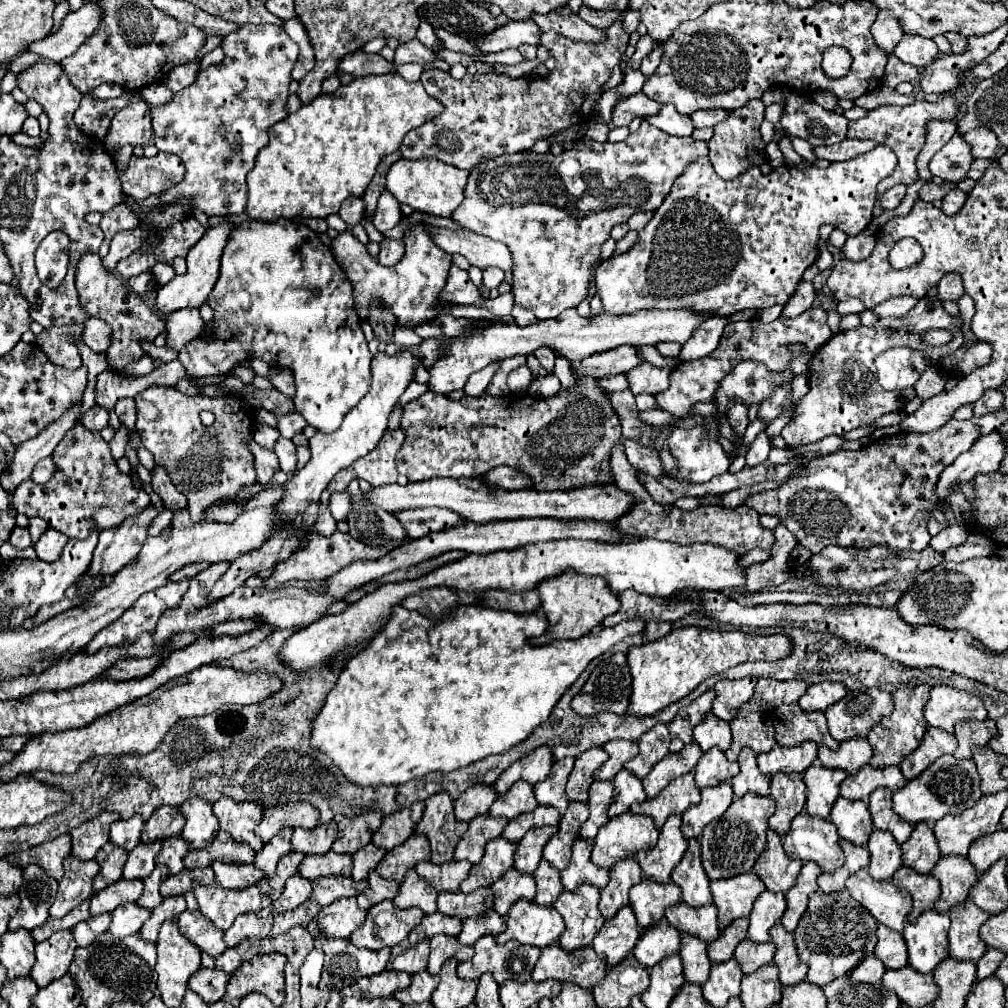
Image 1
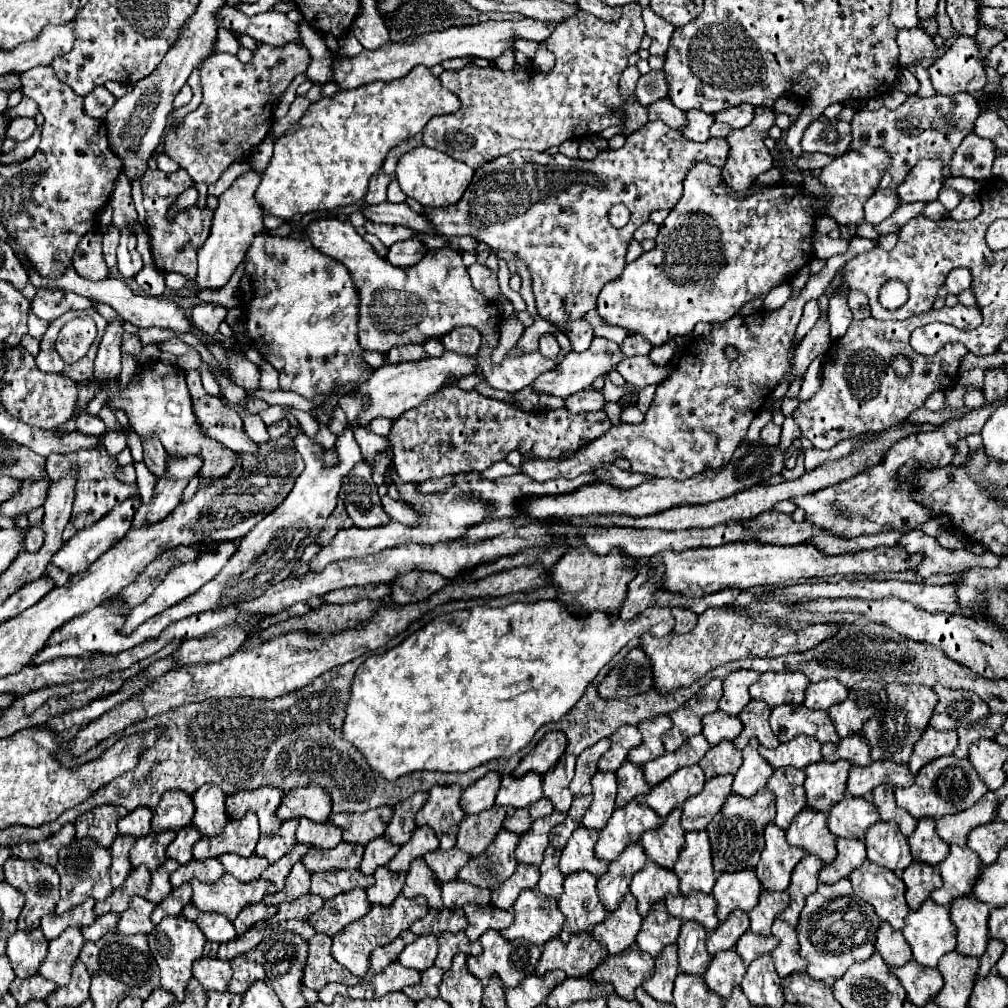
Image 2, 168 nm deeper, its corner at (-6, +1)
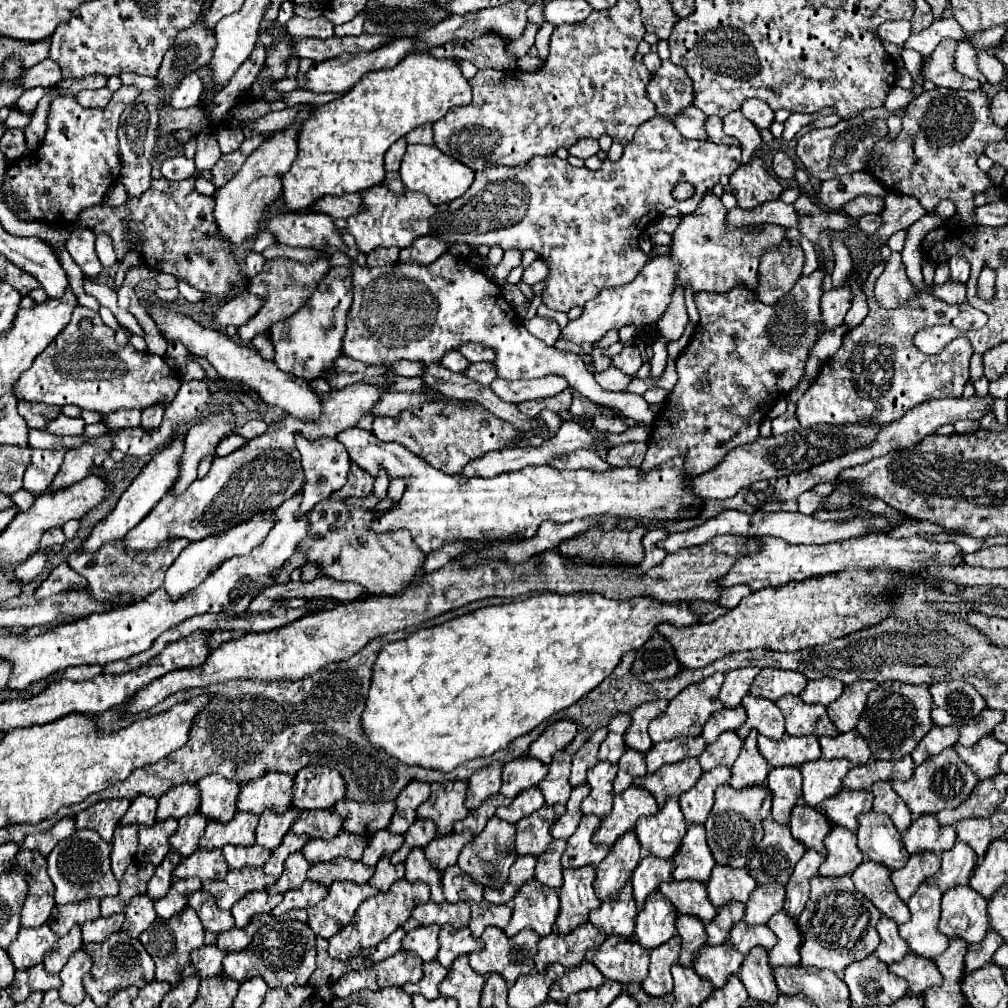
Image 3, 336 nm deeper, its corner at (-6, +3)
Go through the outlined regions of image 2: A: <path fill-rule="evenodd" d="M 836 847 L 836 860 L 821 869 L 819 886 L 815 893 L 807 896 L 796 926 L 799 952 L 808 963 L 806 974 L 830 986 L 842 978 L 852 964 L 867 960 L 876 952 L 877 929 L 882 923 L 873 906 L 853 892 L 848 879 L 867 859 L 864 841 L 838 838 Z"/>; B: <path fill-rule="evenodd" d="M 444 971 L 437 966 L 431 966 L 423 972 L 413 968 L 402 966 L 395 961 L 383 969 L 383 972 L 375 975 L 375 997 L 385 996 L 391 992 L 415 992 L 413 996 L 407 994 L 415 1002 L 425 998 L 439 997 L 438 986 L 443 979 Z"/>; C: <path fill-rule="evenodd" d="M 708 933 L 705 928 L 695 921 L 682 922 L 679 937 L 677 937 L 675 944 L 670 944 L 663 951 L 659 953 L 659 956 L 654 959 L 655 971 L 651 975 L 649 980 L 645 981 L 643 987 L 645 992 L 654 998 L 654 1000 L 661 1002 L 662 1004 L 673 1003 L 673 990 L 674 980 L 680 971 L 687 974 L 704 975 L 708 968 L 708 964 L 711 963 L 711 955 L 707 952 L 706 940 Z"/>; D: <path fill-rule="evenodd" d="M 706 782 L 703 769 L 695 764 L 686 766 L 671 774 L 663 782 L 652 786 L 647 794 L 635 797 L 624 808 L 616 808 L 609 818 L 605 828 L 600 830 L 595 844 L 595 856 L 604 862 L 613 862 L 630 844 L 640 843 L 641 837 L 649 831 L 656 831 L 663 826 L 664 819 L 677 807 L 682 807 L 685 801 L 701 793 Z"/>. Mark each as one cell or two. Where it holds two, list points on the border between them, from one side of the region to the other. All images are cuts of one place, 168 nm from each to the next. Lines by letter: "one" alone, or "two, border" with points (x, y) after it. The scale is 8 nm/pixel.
A: two, border (847, 879), (838, 879), (830, 884), (819, 883)
B: two, border (420, 973), (420, 979), (417, 983), (406, 985), (401, 990)
C: two, border (676, 942), (677, 963), (680, 970)
D: two, border (634, 799), (648, 805), (663, 819)

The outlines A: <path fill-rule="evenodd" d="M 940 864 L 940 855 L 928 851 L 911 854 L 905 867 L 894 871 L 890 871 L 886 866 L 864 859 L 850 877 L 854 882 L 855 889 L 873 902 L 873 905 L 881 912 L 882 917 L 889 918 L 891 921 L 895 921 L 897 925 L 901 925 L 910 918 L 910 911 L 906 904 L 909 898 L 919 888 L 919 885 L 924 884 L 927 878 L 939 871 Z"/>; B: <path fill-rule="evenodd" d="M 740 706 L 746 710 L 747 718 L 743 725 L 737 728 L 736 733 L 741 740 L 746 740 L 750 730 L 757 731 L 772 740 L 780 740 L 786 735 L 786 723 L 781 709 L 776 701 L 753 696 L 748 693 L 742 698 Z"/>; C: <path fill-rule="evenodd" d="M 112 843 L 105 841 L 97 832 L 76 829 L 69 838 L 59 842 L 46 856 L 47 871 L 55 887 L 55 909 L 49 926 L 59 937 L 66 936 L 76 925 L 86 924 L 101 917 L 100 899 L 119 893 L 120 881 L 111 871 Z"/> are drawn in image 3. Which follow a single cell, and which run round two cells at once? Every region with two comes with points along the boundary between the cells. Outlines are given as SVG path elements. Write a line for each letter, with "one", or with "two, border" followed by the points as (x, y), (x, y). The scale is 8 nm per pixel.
A: two, border (891, 871), (889, 875), (890, 881), (894, 886), (896, 894), (905, 903)
B: one
C: two, border (99, 899), (97, 897), (88, 897), (80, 901), (56, 905)

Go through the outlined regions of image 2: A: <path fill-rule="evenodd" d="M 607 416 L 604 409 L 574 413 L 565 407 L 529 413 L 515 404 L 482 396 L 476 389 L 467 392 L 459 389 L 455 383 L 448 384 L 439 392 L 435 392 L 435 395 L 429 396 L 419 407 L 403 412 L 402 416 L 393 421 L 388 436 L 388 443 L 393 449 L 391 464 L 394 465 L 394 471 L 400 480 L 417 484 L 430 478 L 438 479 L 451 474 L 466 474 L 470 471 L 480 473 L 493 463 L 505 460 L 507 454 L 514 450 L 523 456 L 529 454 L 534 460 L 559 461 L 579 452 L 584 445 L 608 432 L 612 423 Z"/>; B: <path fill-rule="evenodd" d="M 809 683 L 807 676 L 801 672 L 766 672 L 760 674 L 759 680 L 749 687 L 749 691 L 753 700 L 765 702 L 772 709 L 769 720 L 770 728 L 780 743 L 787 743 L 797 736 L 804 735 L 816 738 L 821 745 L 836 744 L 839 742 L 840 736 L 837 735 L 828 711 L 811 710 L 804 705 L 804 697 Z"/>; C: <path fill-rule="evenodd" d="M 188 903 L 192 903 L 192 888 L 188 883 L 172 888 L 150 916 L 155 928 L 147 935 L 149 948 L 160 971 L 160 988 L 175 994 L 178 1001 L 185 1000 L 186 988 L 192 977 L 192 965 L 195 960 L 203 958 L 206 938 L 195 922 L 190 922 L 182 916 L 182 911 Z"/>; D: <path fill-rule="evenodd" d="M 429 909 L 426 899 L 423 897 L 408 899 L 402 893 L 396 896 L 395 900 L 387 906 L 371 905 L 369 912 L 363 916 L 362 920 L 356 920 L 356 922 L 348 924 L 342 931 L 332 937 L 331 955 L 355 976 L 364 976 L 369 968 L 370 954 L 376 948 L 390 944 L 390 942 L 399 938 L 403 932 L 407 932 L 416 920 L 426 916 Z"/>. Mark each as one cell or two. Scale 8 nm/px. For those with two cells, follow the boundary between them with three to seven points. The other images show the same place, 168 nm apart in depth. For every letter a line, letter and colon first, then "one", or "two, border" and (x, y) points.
A: one
B: two, border (803, 704), (784, 703), (771, 708)
C: two, border (181, 915), (166, 916), (155, 926)
D: one

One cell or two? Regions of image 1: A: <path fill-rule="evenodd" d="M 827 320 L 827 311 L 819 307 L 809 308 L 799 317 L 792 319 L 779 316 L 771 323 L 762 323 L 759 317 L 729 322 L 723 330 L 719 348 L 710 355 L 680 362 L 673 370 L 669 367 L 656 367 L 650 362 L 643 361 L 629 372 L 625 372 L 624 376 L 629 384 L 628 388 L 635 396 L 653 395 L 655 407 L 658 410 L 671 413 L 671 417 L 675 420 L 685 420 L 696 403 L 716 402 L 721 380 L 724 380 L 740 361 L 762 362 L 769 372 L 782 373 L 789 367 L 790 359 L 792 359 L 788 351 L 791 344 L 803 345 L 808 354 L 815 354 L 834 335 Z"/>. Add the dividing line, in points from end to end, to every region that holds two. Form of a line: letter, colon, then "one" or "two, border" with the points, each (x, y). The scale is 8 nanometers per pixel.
A: two, border (672, 370), (668, 376), (668, 386), (654, 396)

